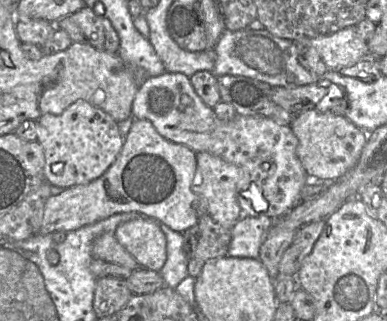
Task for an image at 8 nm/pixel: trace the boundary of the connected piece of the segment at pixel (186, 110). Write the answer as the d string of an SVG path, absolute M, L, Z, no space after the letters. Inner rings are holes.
M165 72L143 81L132 102L132 117L149 120L161 136L169 141L183 144L195 153L208 152L236 165L240 172L236 198L244 215L266 216L277 220L301 201L301 188L310 176L306 174L296 155L298 140L289 124L280 125L271 118L239 114L232 120L222 121L216 117L213 108L208 107L197 95L189 77L180 72ZM182 94L190 96L192 100L190 105L182 105Z

